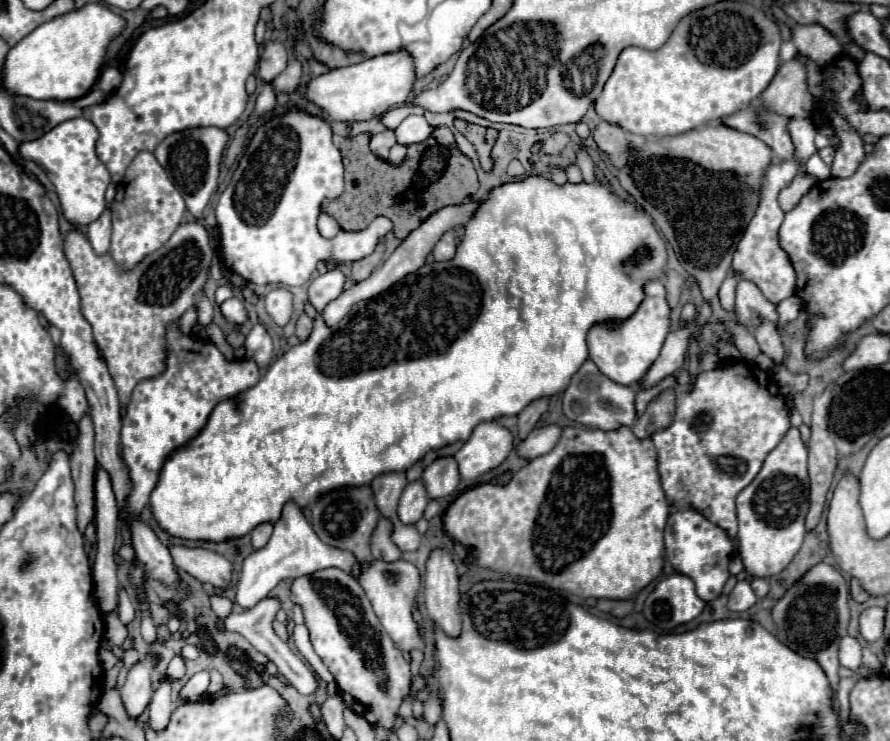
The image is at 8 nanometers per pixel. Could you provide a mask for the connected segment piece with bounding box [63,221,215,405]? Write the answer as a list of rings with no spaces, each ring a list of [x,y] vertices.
[[[199,221],[183,223],[163,247],[125,271],[117,267],[109,253],[97,255],[81,229],[71,229],[63,237],[63,251],[81,295],[81,313],[93,327],[93,337],[125,405],[139,381],[163,373],[167,353],[165,333],[175,319],[191,307],[197,309],[201,325],[209,325],[213,319],[213,305],[203,293],[211,259],[215,257],[209,233]]]

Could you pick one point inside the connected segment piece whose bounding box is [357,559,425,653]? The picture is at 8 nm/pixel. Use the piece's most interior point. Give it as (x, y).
(392, 588)

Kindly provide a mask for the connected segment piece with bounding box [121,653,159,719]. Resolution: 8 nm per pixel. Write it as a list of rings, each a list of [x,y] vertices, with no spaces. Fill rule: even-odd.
[[[147,653],[141,661],[137,661],[129,669],[127,681],[121,687],[121,697],[131,719],[137,719],[151,701],[151,695],[153,695],[151,671],[157,667],[157,663],[159,663],[159,657],[155,653]]]

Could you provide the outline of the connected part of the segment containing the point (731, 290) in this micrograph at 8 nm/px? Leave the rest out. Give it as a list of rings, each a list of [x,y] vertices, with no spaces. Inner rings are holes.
[[[727,277],[719,289],[719,299],[721,299],[721,307],[725,311],[733,311],[735,309],[735,285],[737,285],[739,277]]]

